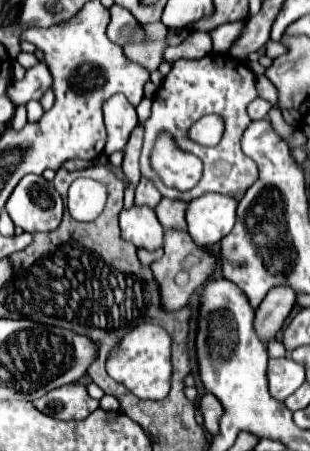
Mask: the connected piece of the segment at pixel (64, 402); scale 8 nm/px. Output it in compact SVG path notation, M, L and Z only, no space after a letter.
M73 383L73 385L57 387L55 391L49 391L47 395L35 399L33 405L35 409L39 409L49 417L71 421L71 419L85 419L87 415L91 415L99 407L99 401L87 395L85 385Z

